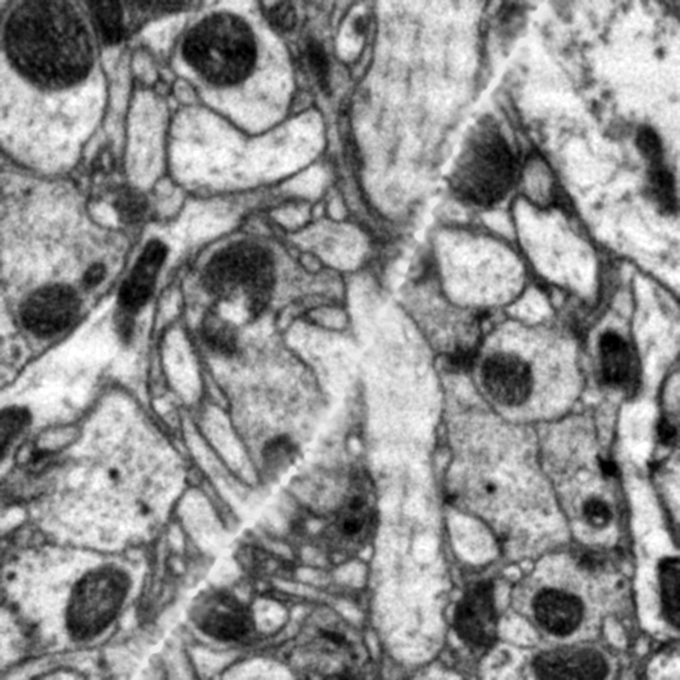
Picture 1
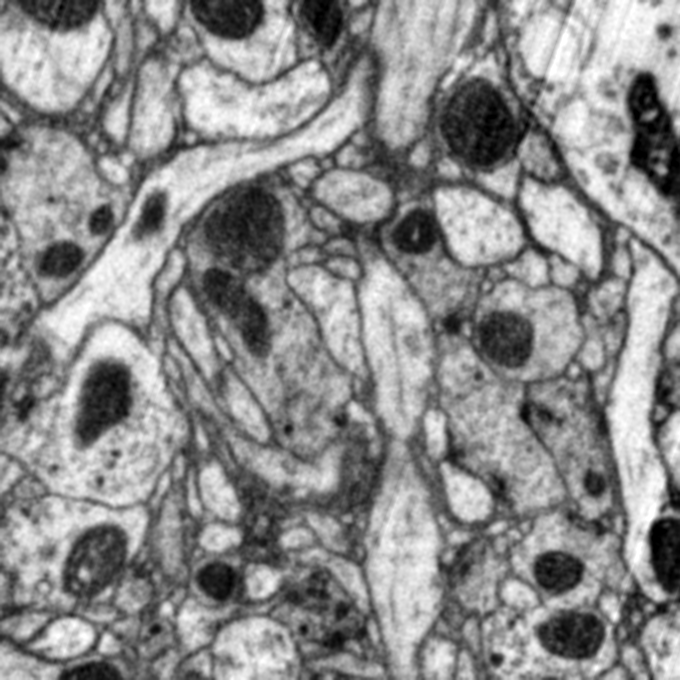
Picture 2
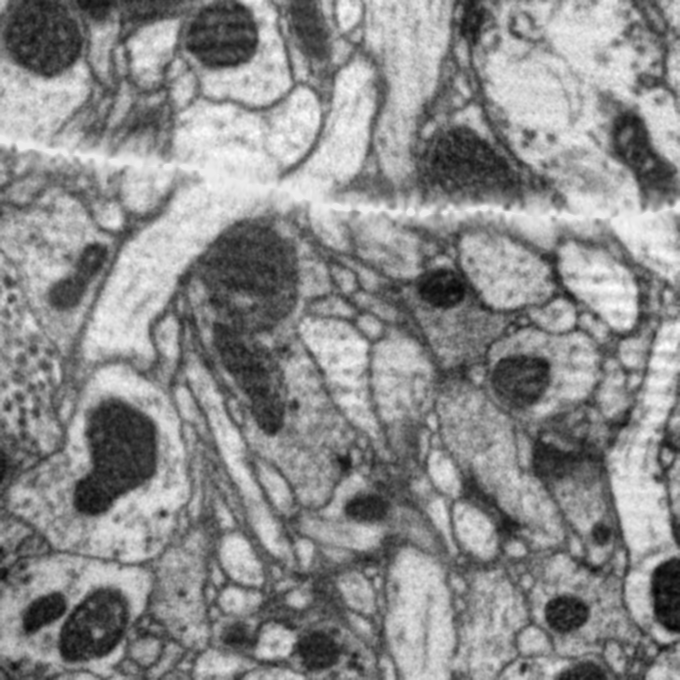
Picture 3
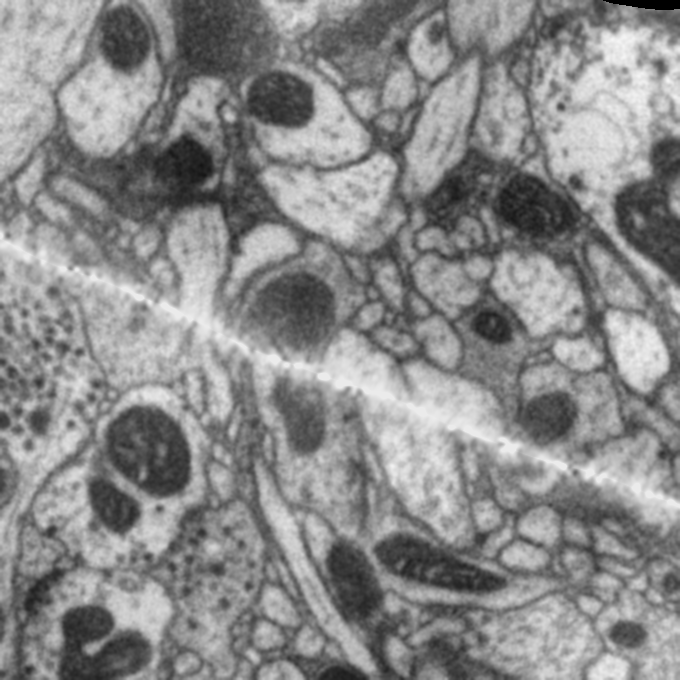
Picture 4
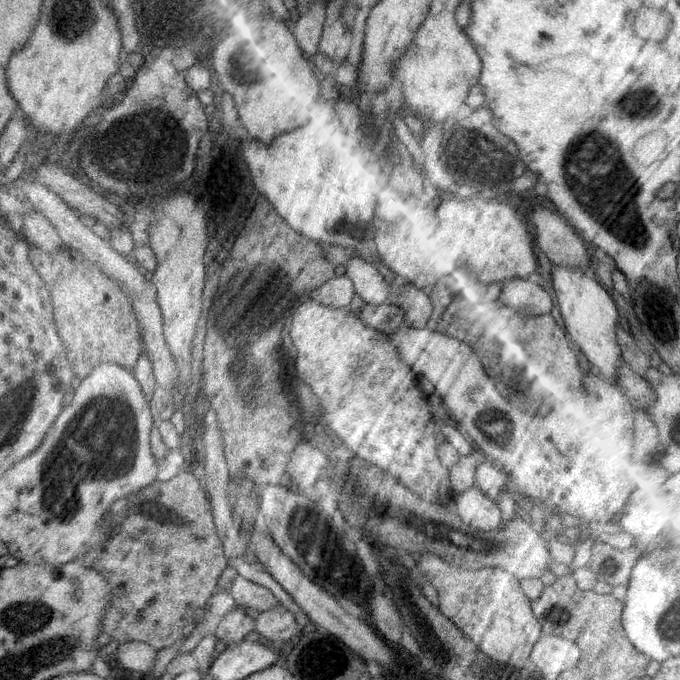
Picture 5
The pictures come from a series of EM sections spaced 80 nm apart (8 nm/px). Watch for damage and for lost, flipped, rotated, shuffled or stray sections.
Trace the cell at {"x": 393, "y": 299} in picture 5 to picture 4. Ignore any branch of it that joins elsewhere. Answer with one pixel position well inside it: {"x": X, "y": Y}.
{"x": 443, "y": 347}

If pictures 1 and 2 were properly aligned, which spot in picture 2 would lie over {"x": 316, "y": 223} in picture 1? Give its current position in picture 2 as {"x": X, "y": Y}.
{"x": 320, "y": 172}

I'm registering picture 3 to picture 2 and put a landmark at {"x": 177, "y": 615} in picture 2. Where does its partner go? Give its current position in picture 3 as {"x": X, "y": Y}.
{"x": 191, "y": 669}

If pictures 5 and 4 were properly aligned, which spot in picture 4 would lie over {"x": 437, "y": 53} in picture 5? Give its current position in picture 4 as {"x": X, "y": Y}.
{"x": 496, "y": 112}

